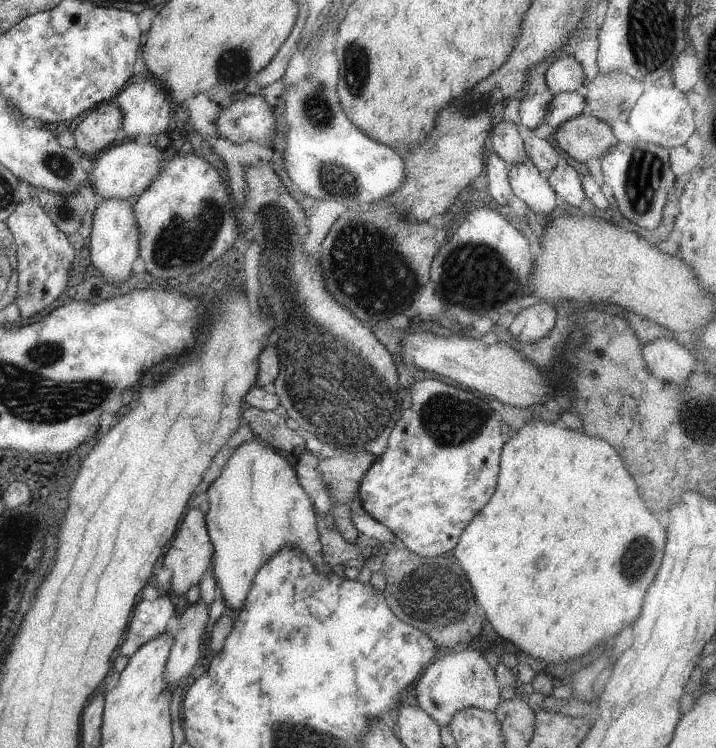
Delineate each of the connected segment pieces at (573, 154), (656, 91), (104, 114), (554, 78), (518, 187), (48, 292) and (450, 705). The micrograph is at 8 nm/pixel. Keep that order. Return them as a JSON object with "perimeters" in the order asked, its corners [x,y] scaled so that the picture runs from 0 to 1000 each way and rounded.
{"perimeters":[[[[811,151],[781,166],[772,180],[778,195],[806,217],[835,213],[862,193],[851,164]]],[[[913,114],[906,120],[901,118],[881,144],[877,156],[876,163],[892,187],[909,190],[926,198],[957,193],[957,187],[965,182],[971,171],[968,144],[959,136],[959,128],[940,115],[926,118],[926,115]]],[[[158,135],[141,136],[112,158],[101,176],[110,206],[130,211],[170,182],[172,155]]],[[[795,67],[786,76],[767,86],[760,99],[763,119],[775,128],[782,123],[800,123],[817,111],[814,92],[799,76]]],[[[735,213],[728,219],[711,223],[708,230],[715,259],[744,283],[770,283],[775,273],[784,273],[764,239]]],[[[49,266],[28,269],[24,278],[6,294],[24,332],[24,393],[20,401],[27,416],[24,432],[38,430],[43,422],[60,417],[101,378],[94,370],[99,348],[108,334],[82,310]]],[[[654,864],[610,876],[585,901],[574,920],[574,928],[581,932],[584,945],[613,971],[624,971],[633,955],[655,944],[690,951],[697,944],[697,924],[690,894],[683,890],[672,873],[658,869]]]]}

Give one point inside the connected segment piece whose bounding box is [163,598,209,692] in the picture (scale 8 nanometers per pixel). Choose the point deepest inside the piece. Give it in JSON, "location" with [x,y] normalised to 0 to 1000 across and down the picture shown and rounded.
{"location":[257,870]}

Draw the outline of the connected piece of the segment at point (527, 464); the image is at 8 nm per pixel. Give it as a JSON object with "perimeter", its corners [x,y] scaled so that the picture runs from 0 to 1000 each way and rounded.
{"perimeter":[[[747,557],[736,561],[722,575],[716,586],[704,590],[689,660],[683,666],[683,671],[655,695],[628,742],[633,741],[631,747],[651,767],[662,797],[676,818],[676,826],[701,854],[721,864],[729,877],[758,880],[764,885],[786,885],[786,882],[803,880],[809,874],[817,874],[842,850],[851,850],[851,853],[859,850],[862,842],[867,842],[878,829],[884,829],[892,821],[898,794],[901,794],[906,778],[912,778],[923,754],[929,723],[930,707],[901,679],[898,668],[890,663],[890,650],[887,650],[884,639],[873,628],[862,604],[848,591],[828,586],[828,583],[817,583],[814,578],[786,572],[786,568],[779,564],[767,567],[767,564]]]}

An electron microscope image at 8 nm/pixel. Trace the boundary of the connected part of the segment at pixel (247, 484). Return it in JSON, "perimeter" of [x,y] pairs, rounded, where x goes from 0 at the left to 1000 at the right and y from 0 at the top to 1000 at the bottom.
{"perimeter":[[[353,584],[327,600],[309,620],[306,636],[286,658],[292,671],[286,701],[297,730],[293,757],[303,790],[321,822],[339,810],[356,765],[392,733],[418,733],[437,754],[440,765],[459,767],[466,763],[454,757],[448,743],[444,715],[448,699],[437,672],[415,647],[416,634],[398,615],[398,608],[378,594],[370,594],[365,586]]]}

